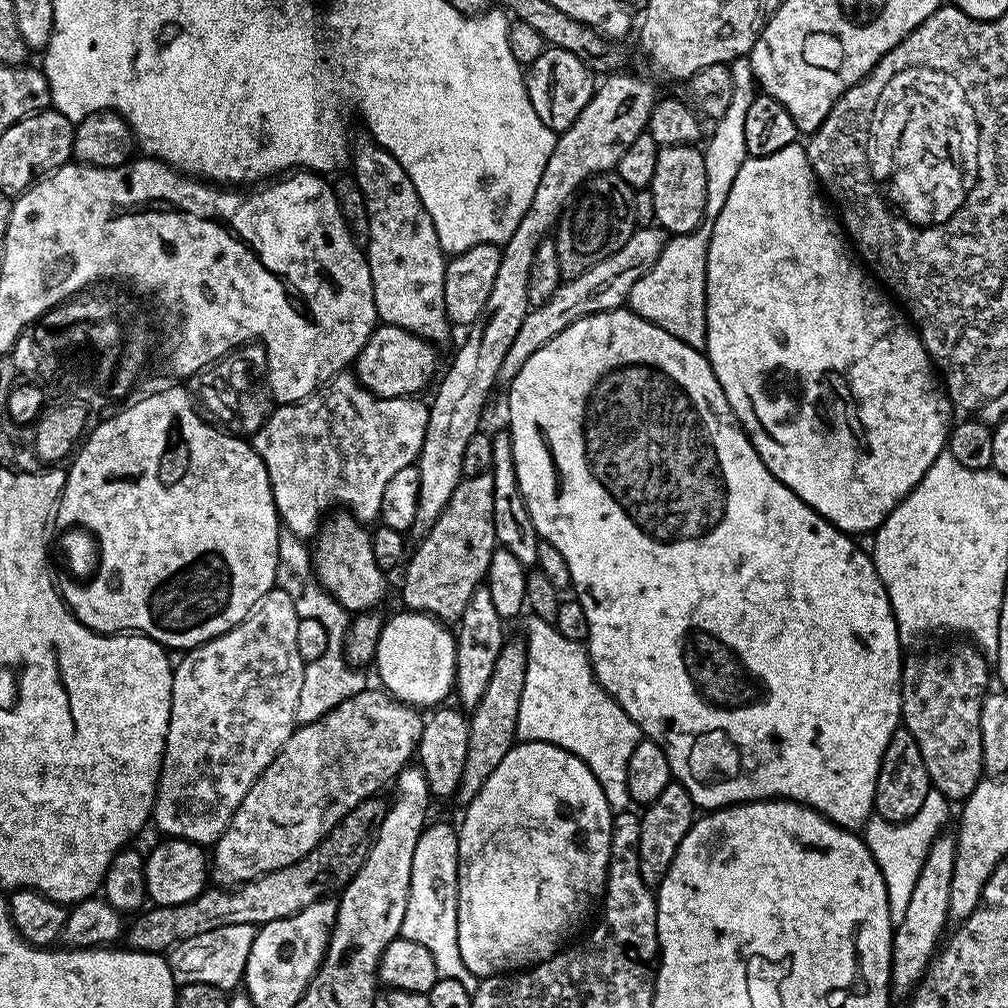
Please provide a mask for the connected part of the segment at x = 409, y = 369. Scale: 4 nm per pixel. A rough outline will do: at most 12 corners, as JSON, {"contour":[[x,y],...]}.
{"contour":[[377,323],[354,361],[382,398],[437,379],[432,341]]}

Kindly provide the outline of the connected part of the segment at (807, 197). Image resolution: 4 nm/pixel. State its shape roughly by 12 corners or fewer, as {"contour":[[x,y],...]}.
{"contour":[[803,143],[712,224],[706,355],[764,465],[872,534],[954,405]]}

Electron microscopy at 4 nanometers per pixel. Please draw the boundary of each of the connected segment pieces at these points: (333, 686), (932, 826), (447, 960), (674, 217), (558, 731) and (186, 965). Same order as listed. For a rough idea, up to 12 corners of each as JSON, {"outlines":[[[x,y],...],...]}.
{"outlines":[[[278,536],[275,587],[300,619],[325,627],[327,648],[305,664],[299,725],[367,689],[344,656],[351,613],[315,581],[307,544]],[[930,790],[914,818],[872,818],[862,839],[886,882],[893,921],[914,882],[949,800]],[[460,838],[414,846],[400,936],[430,950],[439,979],[480,980],[458,950]],[[691,144],[661,147],[655,223],[673,237],[704,221],[706,162]],[[529,615],[517,741],[553,744],[630,804],[639,726],[581,641]],[[248,923],[177,944],[177,985],[228,992],[243,981],[256,929]]]}

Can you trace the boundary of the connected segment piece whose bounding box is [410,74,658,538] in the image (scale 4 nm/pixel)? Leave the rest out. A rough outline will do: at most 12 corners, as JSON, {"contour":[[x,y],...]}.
{"contour":[[608,74],[503,245],[494,290],[443,369],[418,467],[425,536],[465,474],[530,266],[592,176],[645,132],[658,93]]}

